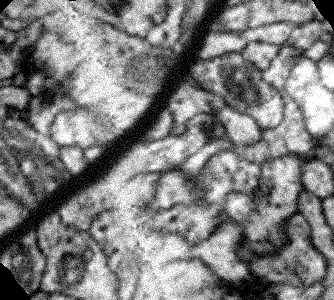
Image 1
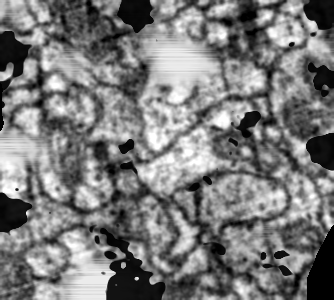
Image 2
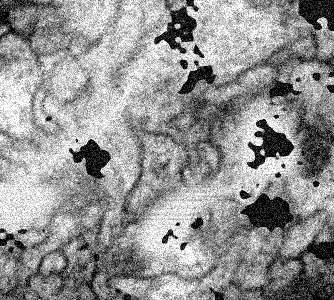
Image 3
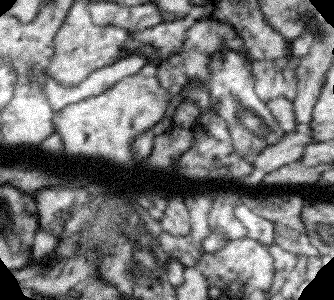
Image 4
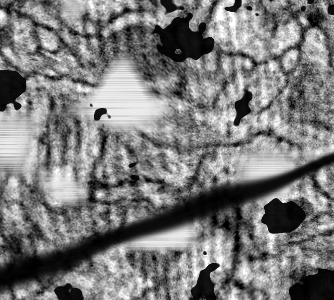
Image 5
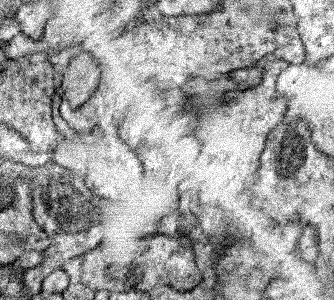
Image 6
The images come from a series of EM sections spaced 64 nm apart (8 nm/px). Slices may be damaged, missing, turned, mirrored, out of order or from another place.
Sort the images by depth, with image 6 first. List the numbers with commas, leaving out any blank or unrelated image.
6, 3, 5, 4, 1, 2

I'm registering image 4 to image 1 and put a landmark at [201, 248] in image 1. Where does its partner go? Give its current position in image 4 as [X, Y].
[58, 109]

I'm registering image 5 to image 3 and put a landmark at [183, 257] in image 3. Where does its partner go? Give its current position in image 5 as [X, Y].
[60, 173]

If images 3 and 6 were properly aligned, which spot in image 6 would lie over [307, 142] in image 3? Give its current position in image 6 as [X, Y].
[286, 140]

